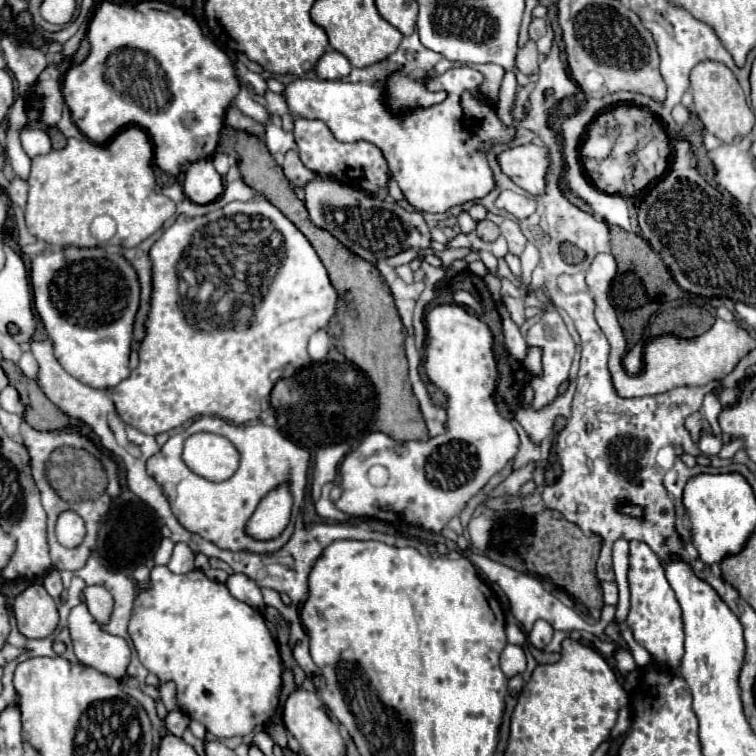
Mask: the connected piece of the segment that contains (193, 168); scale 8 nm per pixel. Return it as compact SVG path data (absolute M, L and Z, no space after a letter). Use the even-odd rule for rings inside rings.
M211 160L193 162L183 178L183 192L195 204L209 204L223 192L223 178L213 168Z

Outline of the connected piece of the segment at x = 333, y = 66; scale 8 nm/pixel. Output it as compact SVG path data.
M337 50L325 52L315 66L315 74L319 80L341 80L341 78L349 76L349 72L351 72L349 60L343 54L339 54Z

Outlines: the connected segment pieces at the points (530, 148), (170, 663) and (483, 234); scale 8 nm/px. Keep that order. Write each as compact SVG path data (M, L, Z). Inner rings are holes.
M527 144L507 148L497 154L497 164L501 172L507 174L525 192L535 196L545 190L545 172L549 168L549 158L543 146Z
M155 566L151 570L151 586L135 598L129 636L141 664L159 678L159 684L173 680L177 686L177 706L191 720L201 722L213 736L247 736L275 714L283 688L283 662L261 612L233 598L225 584L209 580L201 570L179 576L167 566Z
M481 220L481 222L477 222L475 234L477 234L483 242L495 242L497 236L499 236L499 228L497 228L497 224L493 224L491 220Z

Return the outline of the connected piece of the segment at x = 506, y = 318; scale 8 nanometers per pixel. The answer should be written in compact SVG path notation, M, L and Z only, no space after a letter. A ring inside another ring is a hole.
M501 302L499 306L499 314L501 314L501 320L503 320L503 334L505 334L505 346L507 350L517 358L517 360L523 360L525 354L527 354L527 344L525 344L525 338L519 330L519 326L513 322L507 306Z

